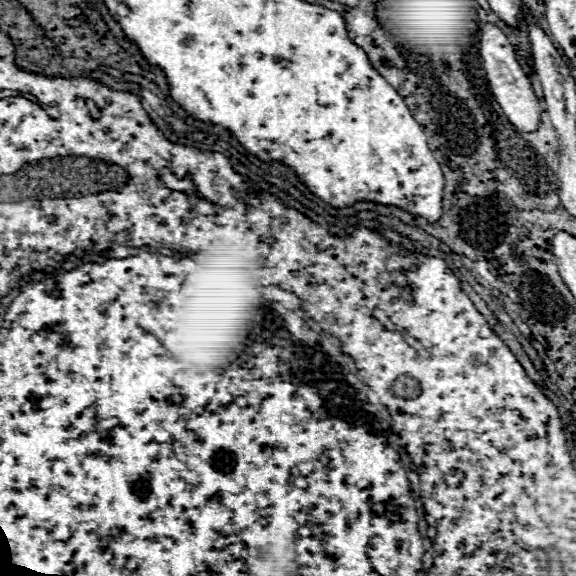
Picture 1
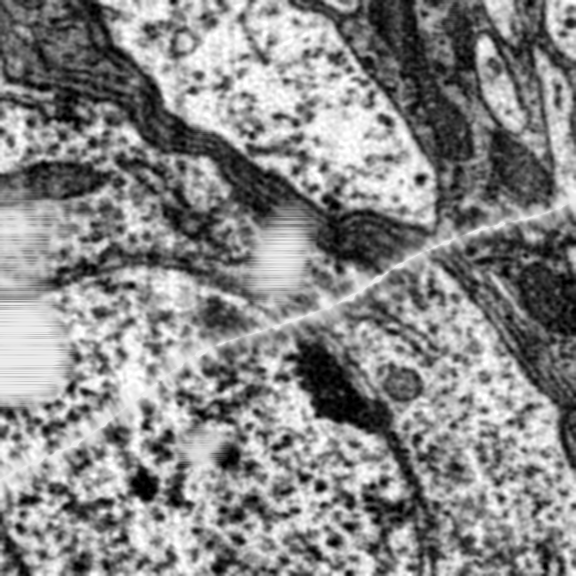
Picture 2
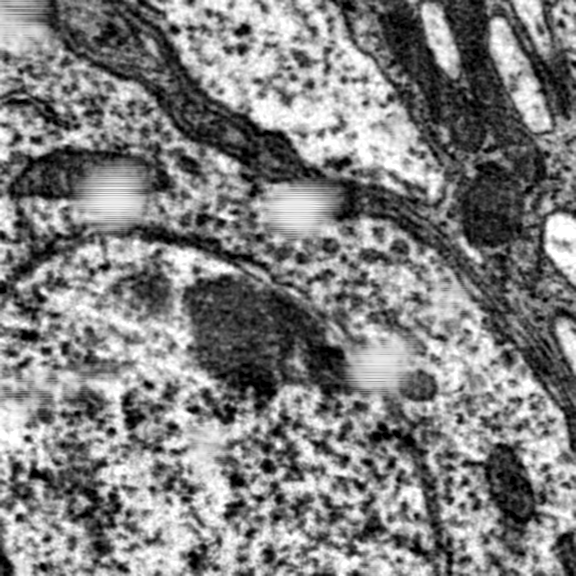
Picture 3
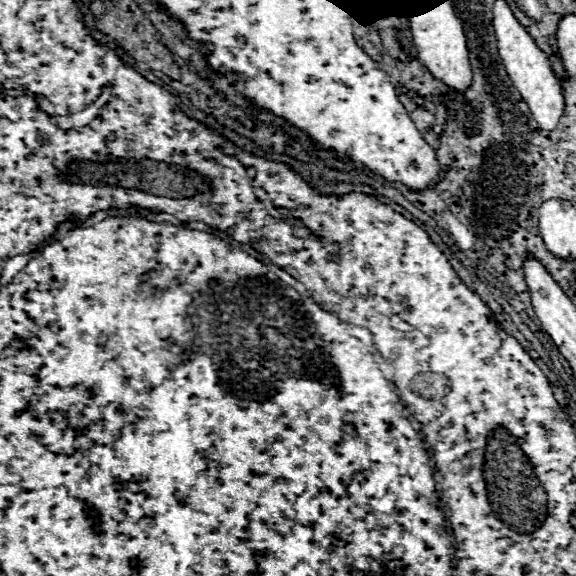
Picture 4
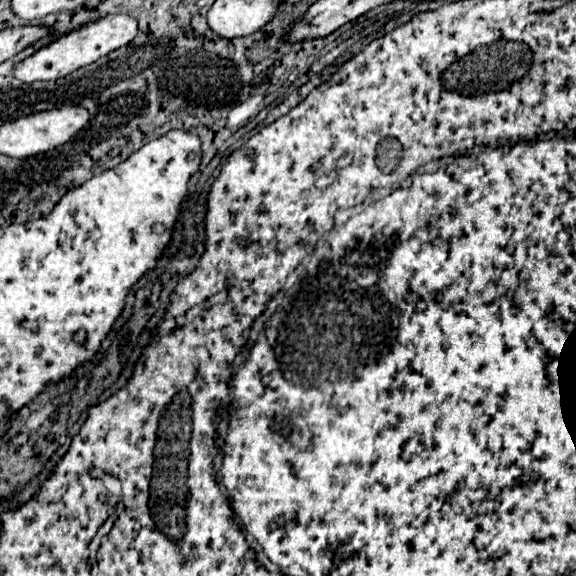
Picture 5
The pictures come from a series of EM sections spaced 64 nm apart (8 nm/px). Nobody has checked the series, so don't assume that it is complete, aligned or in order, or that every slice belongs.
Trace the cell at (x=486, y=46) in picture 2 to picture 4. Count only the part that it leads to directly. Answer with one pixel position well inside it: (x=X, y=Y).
(x=530, y=70)

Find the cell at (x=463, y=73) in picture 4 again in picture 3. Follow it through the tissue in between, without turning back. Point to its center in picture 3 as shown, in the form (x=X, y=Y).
(x=439, y=38)

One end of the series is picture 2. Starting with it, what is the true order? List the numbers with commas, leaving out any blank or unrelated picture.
2, 1, 3, 5, 4

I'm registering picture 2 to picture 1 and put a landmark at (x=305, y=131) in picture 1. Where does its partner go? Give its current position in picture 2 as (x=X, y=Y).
(x=300, y=134)

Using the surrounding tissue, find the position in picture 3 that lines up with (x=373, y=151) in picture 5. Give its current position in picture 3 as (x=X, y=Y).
(x=426, y=371)

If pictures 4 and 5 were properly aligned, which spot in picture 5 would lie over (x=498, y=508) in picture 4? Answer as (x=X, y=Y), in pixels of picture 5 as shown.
(x=512, y=82)

